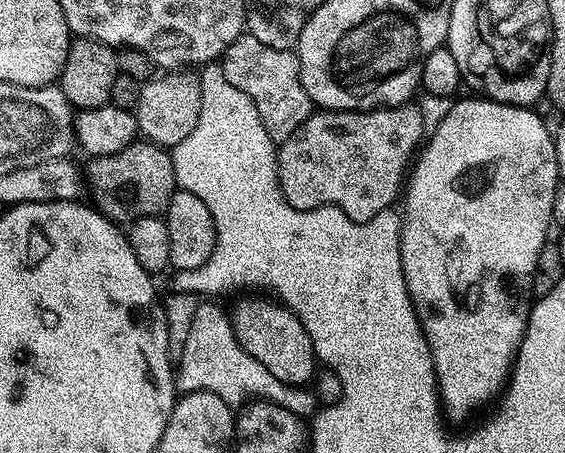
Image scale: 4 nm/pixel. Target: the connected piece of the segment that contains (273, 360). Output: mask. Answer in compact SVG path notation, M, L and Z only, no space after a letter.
M274 297L243 298L235 307L230 307L231 327L245 352L265 364L277 380L290 386L307 386L315 377L317 359L315 349L309 340L309 332L289 307L280 304Z

